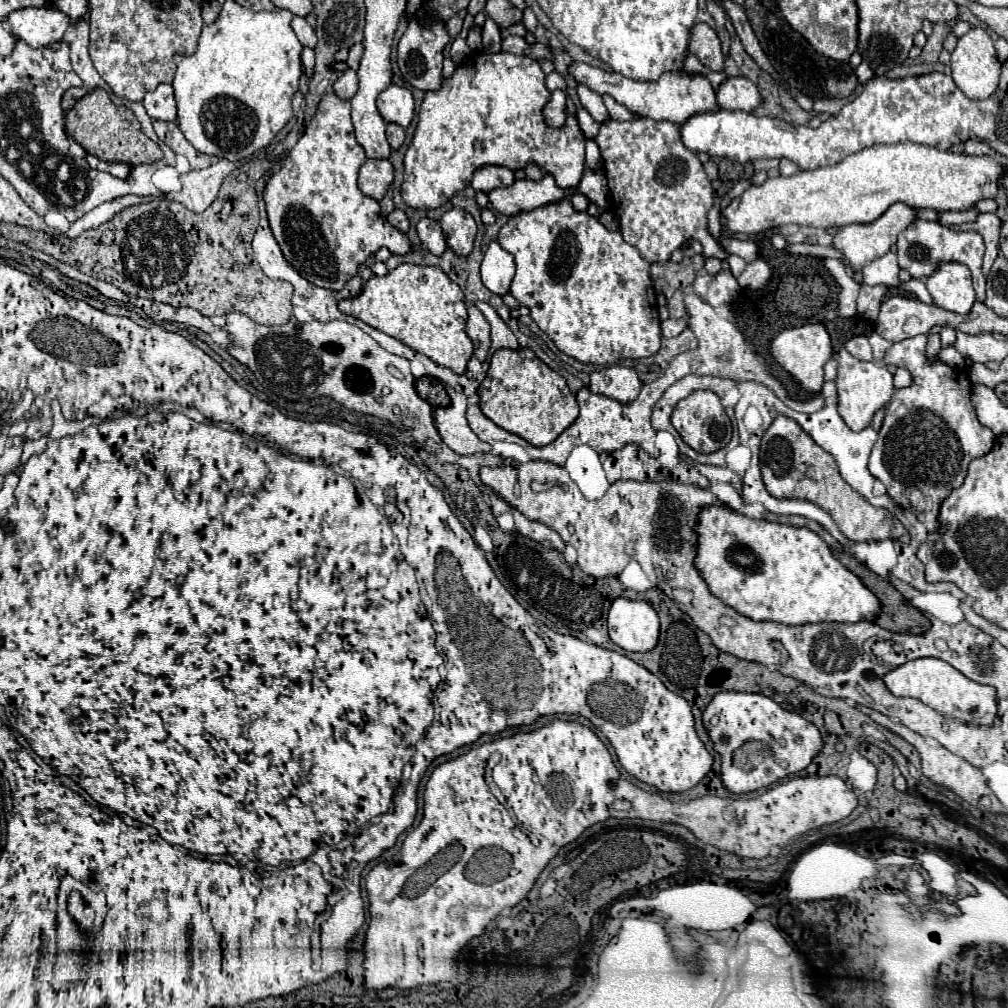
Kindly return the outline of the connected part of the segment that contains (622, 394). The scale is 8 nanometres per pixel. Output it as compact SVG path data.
M614 364L610 368L592 372L588 388L618 402L632 402L640 394L642 382L638 382L638 374L634 372L634 368Z

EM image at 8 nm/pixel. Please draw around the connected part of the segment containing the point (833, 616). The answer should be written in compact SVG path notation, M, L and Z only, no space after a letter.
M704 506L696 516L698 544L694 568L700 572L710 592L724 604L752 620L772 620L788 626L810 622L858 622L874 620L880 612L880 600L860 582L856 574L840 564L828 544L808 528L794 528L768 520L746 518L726 506Z

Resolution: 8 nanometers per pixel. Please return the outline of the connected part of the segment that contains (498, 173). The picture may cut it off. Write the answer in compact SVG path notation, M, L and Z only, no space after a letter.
M482 166L480 170L476 170L472 178L472 188L482 190L486 194L494 188L510 186L510 184L514 184L514 172L502 166Z

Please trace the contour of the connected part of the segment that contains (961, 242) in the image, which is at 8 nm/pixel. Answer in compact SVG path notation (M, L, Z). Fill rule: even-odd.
M914 220L904 232L900 232L898 242L898 264L900 268L908 270L912 278L926 280L930 272L934 272L936 262L940 260L950 260L950 262L962 262L970 268L974 288L976 288L976 300L984 302L986 300L986 288L984 288L984 274L982 274L982 256L984 256L984 244L982 236L976 232L954 232L938 222L926 222L926 220Z

